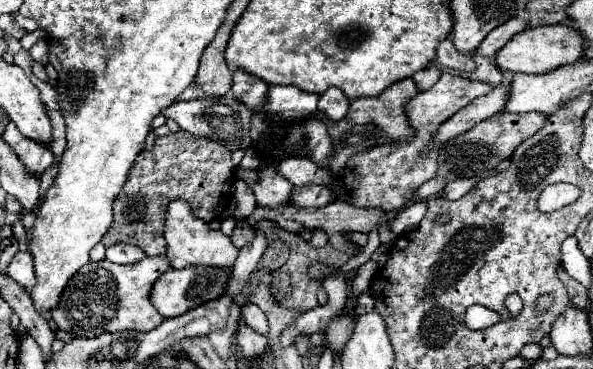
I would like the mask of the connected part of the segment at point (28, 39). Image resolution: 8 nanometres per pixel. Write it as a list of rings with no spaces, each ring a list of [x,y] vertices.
[[[37,29],[35,32],[28,32],[20,40],[21,46],[25,50],[29,50],[42,37],[46,37],[46,32],[42,29]]]

